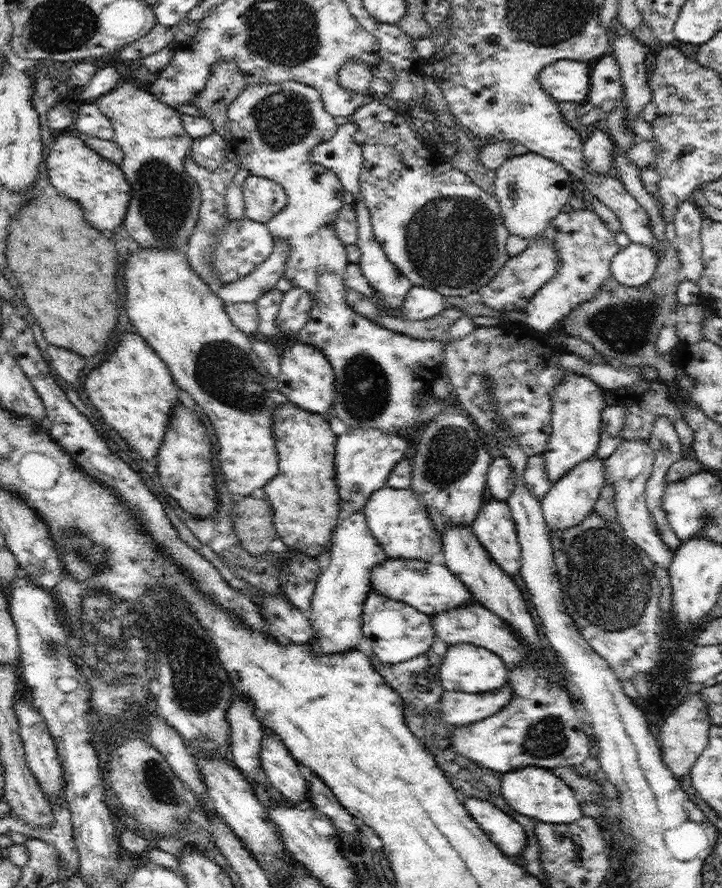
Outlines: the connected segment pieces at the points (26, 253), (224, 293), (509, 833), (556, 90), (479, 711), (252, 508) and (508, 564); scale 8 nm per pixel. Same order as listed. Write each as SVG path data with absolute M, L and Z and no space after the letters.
M45 191L42 196L38 196L36 200L32 200L26 208L22 208L22 212L16 216L16 220L12 222L10 226L10 232L8 232L8 250L6 250L6 258L8 258L8 266L10 270L14 272L14 276L20 280L22 288L24 288L24 298L26 298L26 306L30 308L30 312L34 314L34 318L38 320L38 324L42 326L44 330L44 338L58 346L58 348L66 348L66 350L72 350L80 356L94 356L96 352L100 352L102 348L106 348L106 344L110 342L110 336L118 324L118 286L116 286L116 266L118 266L118 252L116 252L116 246L112 244L110 238L106 238L102 232L90 228L90 224L84 220L84 214L82 214L82 208L66 198L66 196L50 196L49 191Z
M276 240L272 254L264 262L248 275L222 285L217 296L225 304L258 301L264 294L271 292L278 280L284 276L288 253L290 253L288 244Z
M466 798L463 806L480 828L487 834L488 839L498 846L498 850L506 854L522 854L525 846L525 834L522 826L496 808L492 802L480 798Z
M560 59L538 76L539 88L558 102L583 103L590 92L591 63L579 60Z
M510 683L493 691L470 694L462 691L442 692L440 715L448 724L456 727L472 724L500 712L512 700Z
M238 497L230 517L240 544L252 556L265 556L270 552L270 542L279 538L274 526L274 511L265 498Z
M504 500L483 502L472 532L490 553L492 560L510 577L518 575L522 566L521 548L510 506Z

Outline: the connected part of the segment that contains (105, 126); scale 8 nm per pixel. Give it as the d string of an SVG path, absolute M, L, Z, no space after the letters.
M95 102L76 104L76 117L73 127L86 135L94 135L99 139L113 140L114 128L111 120L102 114Z

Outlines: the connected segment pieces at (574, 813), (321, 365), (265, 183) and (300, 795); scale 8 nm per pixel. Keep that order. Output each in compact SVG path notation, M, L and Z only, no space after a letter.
M526 767L516 772L502 773L502 794L516 812L544 823L569 825L584 816L581 802L575 798L572 788L562 782L562 778L554 776L549 769Z
M295 343L281 356L281 372L278 375L277 388L286 396L289 402L296 404L308 412L324 414L332 411L334 404L335 373L322 350L310 344Z
M249 176L242 186L245 220L267 223L286 206L284 187L263 176Z
M266 732L262 738L260 758L263 776L270 785L294 806L309 797L309 786L300 776L298 762L278 734Z

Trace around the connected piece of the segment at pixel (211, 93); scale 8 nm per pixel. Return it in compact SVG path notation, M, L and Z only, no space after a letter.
M234 60L232 62L216 62L212 66L212 72L210 72L206 87L189 100L192 106L196 106L200 110L200 114L204 114L212 122L215 136L226 139L232 137L226 110L228 110L229 104L232 104L232 100L236 99L245 90L247 84L248 80L244 77Z

